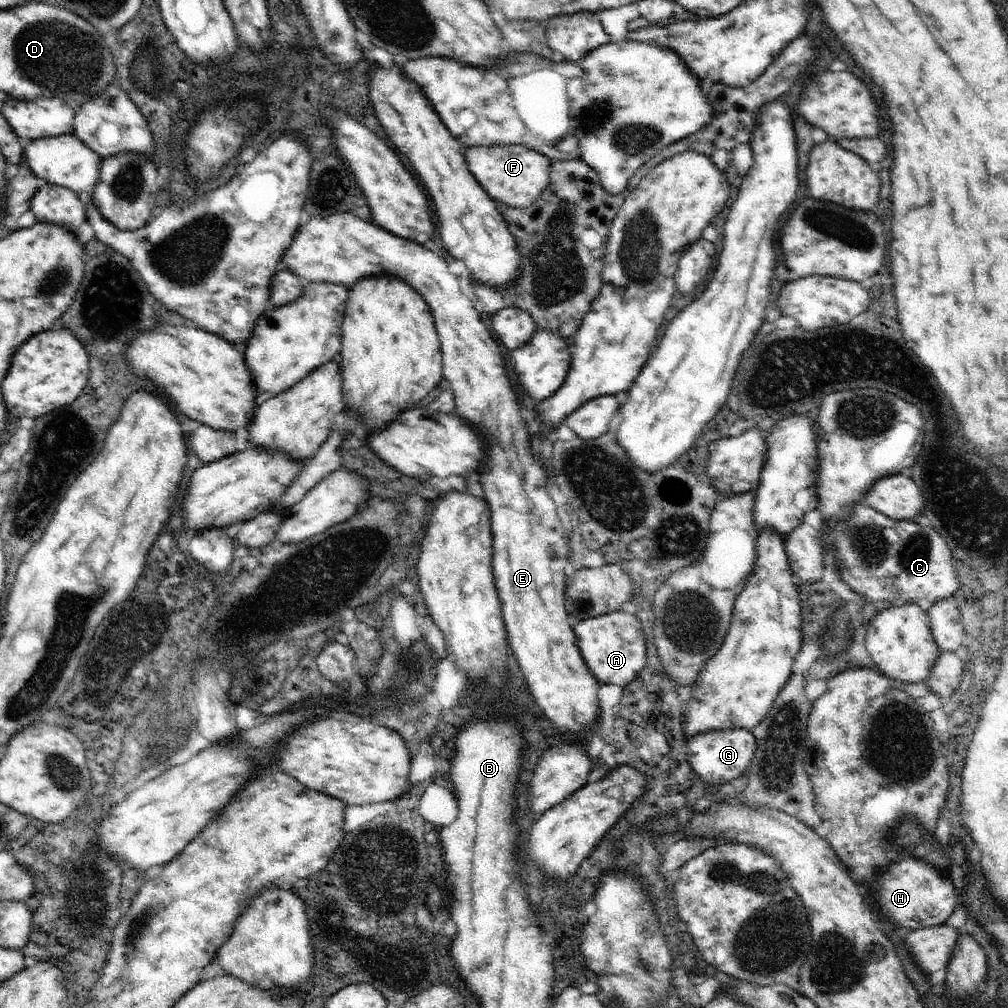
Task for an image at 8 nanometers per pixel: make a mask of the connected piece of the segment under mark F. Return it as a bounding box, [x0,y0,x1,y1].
[464,145,553,208]

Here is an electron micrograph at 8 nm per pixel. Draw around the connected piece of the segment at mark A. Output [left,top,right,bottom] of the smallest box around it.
[573,608,647,688]

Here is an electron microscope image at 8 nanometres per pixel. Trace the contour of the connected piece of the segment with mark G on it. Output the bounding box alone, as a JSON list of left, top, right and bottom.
[687,729,757,784]

